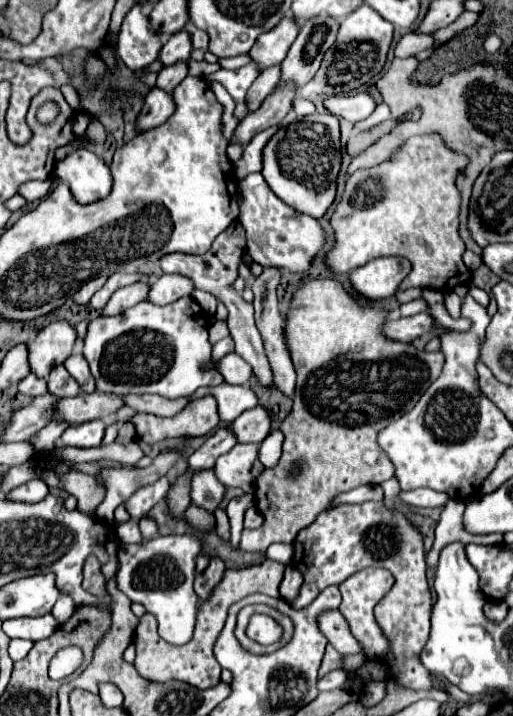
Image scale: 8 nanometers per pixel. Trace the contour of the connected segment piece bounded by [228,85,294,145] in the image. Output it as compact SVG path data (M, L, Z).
M290 85L280 87L278 91L272 91L254 113L246 115L238 123L238 127L234 129L234 135L228 143L248 145L256 133L280 125L284 121L286 113L292 109L292 99L294 99L294 89Z

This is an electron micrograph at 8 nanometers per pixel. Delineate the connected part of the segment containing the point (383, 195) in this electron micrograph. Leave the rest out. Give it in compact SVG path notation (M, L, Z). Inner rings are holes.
M422 135L422 137L408 139L406 145L394 155L394 159L372 169L356 171L346 181L340 203L330 217L330 225L334 229L334 245L324 255L326 267L342 275L362 267L364 263L376 257L394 255L394 257L404 257L412 263L412 271L400 283L400 289L432 287L440 291L450 291L456 285L460 285L458 277L460 273L466 271L466 265L462 263L462 253L466 247L458 235L460 193L454 181L458 171L466 167L466 163L468 159L460 153L450 151L440 139L440 135Z

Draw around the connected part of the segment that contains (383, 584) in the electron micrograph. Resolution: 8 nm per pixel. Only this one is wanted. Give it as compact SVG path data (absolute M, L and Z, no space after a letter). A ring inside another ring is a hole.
M368 567L368 569L362 569L358 573L354 573L352 577L348 577L344 583L340 583L340 593L342 593L342 603L340 603L340 613L344 615L352 635L360 641L360 645L364 647L366 655L372 659L372 657L380 657L384 655L384 649L388 651L388 639L384 637L384 633L380 631L380 627L376 625L374 621L374 605L390 591L392 587L392 573L388 569L380 569L380 567Z

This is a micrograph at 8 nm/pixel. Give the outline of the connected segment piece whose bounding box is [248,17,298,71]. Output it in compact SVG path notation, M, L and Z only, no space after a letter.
M286 17L274 29L260 35L248 55L260 67L260 71L264 71L272 65L280 65L292 45L292 41L296 39L296 35L298 35L298 25L294 23L294 19Z

